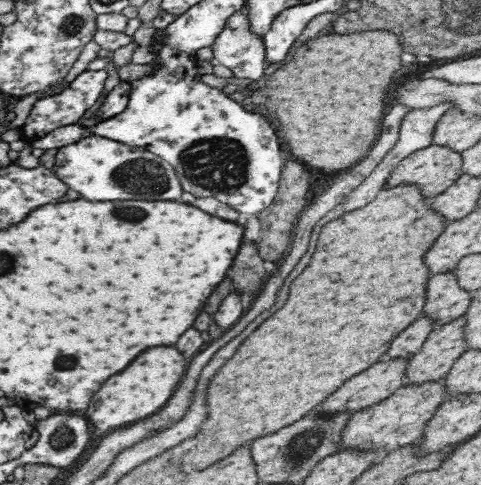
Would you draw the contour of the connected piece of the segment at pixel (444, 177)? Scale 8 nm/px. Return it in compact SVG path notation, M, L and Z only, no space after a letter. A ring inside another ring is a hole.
M431 145L402 159L391 171L383 187L415 185L428 201L443 193L463 175L461 155L451 149Z

